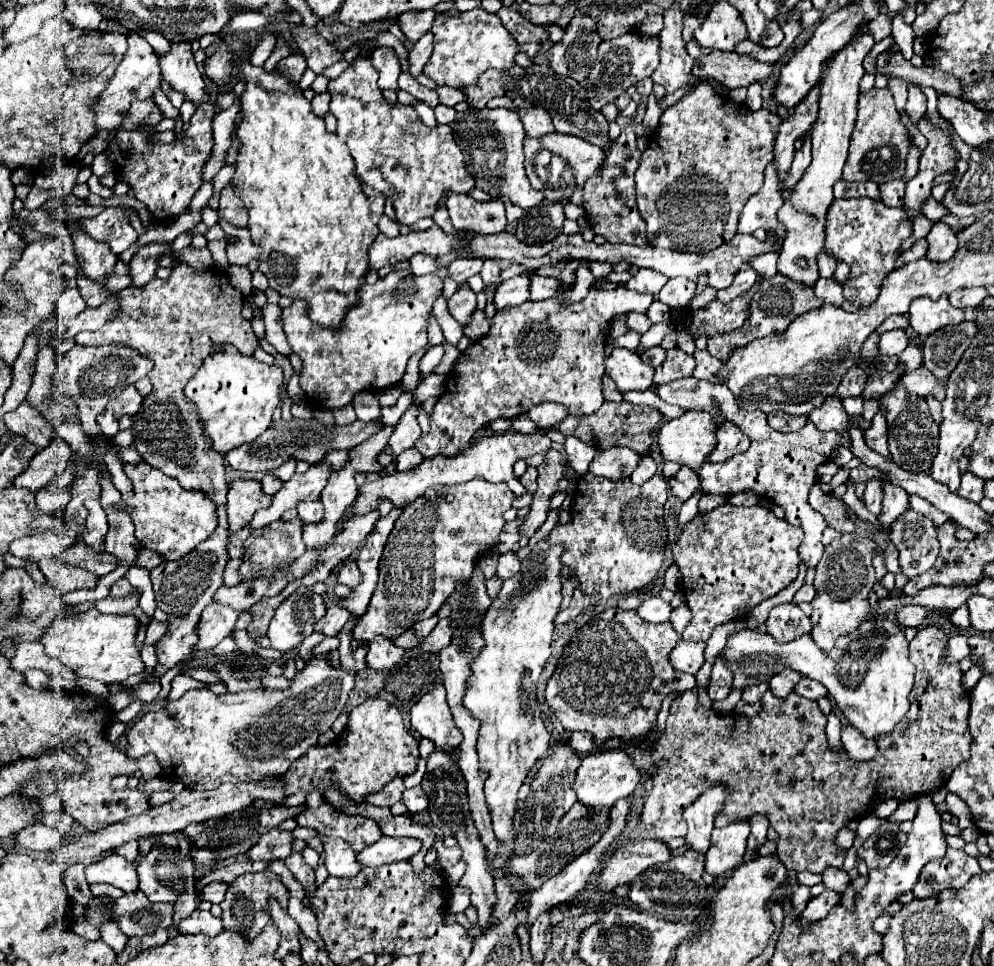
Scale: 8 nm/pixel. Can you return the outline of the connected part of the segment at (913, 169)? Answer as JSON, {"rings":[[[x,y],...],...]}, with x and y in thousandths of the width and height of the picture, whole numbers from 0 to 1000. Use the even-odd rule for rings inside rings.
{"rings":[[[913,138],[913,142],[915,142],[915,158],[913,158],[913,165],[911,165],[911,181],[909,181],[911,187],[915,187],[918,183],[922,183],[924,169],[926,169],[926,156],[920,152],[915,138]]]}

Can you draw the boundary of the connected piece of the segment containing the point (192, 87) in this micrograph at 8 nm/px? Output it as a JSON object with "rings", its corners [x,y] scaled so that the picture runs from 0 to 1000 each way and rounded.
{"rings":[[[173,45],[173,53],[161,59],[161,71],[165,84],[169,84],[173,92],[185,96],[187,105],[195,107],[197,111],[211,107],[211,94],[195,65],[191,45]]]}

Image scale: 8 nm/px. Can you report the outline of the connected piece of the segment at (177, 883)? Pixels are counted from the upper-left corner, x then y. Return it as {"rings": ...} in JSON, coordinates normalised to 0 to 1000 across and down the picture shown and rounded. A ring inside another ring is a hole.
{"rings":[[[167,871],[165,873],[157,873],[153,877],[153,881],[141,891],[139,908],[141,908],[141,922],[145,922],[147,929],[153,935],[171,935],[177,941],[175,955],[173,955],[171,962],[173,962],[173,968],[179,968],[179,964],[177,964],[179,955],[183,951],[187,951],[189,947],[193,947],[197,937],[199,937],[197,922],[195,922],[193,891],[179,881],[179,871],[175,871],[175,875],[167,875]]]}

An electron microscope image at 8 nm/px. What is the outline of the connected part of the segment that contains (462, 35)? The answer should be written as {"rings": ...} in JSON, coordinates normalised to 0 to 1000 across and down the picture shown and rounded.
{"rings":[[[485,7],[469,11],[461,18],[441,18],[435,26],[437,34],[437,53],[433,63],[427,67],[427,78],[437,82],[441,88],[451,88],[451,90],[471,90],[479,88],[481,80],[489,71],[501,71],[501,73],[511,73],[517,69],[517,57],[521,55],[519,40],[513,36],[511,30],[507,30],[505,22],[489,13]]]}

